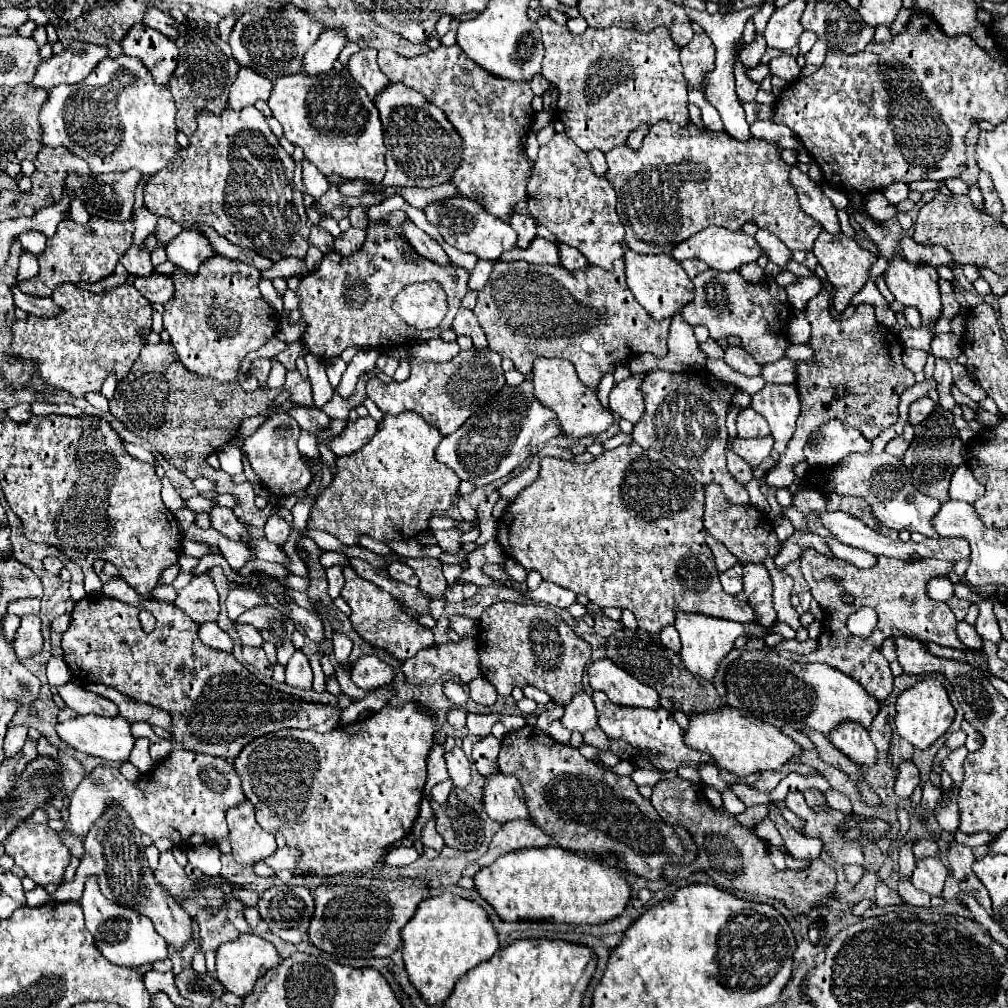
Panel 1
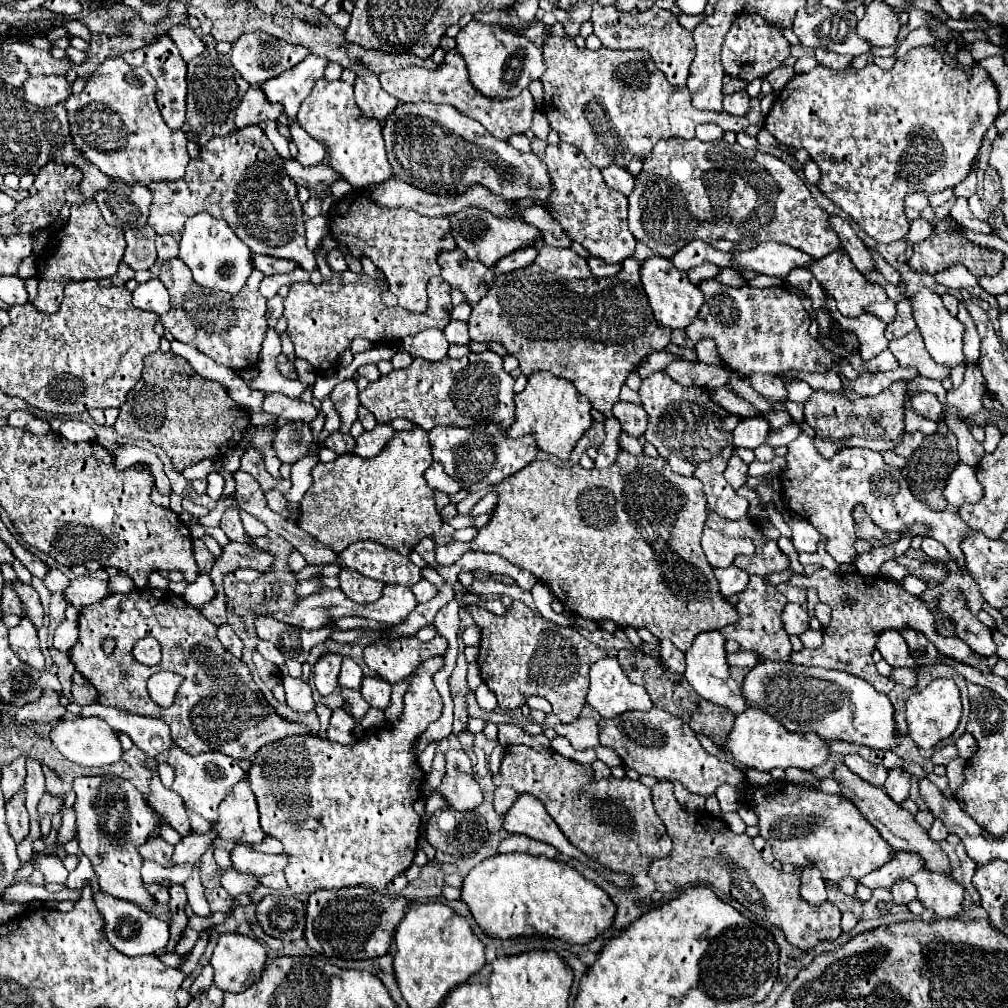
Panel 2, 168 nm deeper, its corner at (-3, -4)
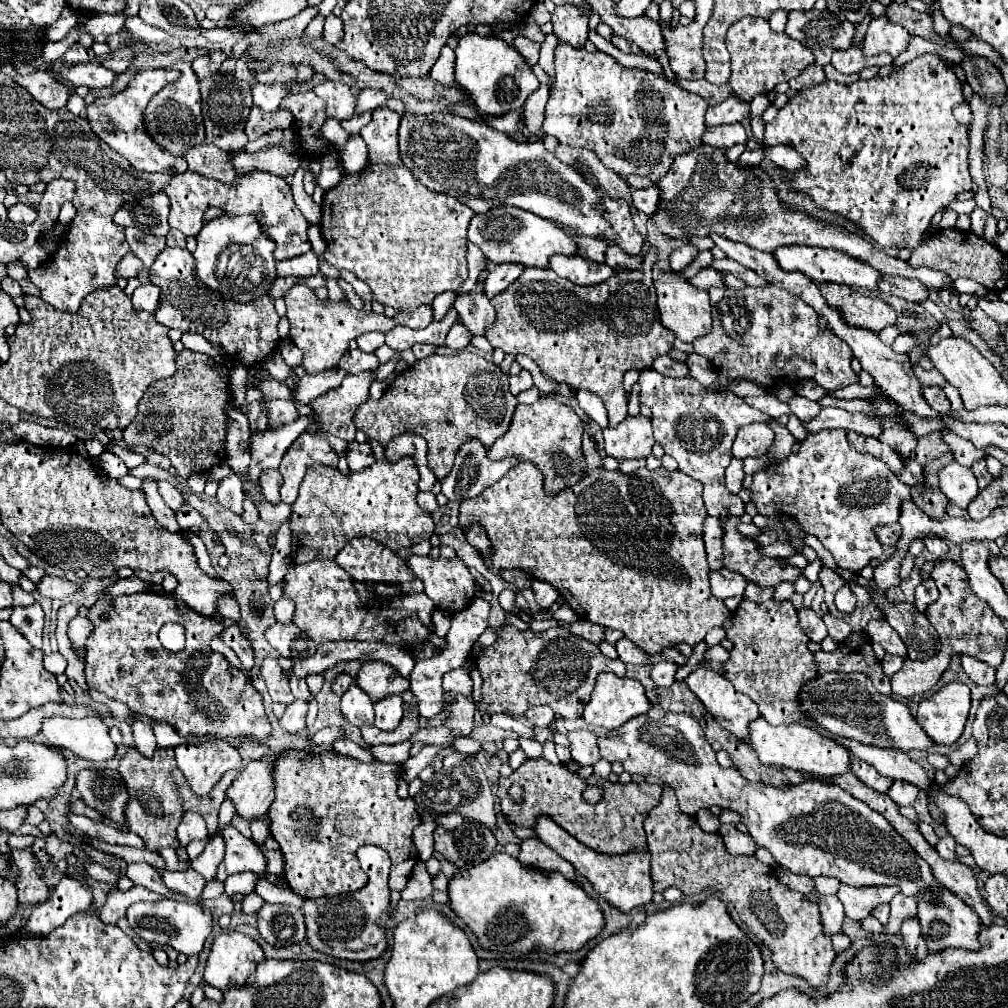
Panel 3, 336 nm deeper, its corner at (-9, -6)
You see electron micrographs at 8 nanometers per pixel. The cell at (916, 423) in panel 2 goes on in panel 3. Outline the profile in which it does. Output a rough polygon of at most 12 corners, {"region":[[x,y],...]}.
{"region":[[943,433],[955,453],[955,461],[971,467],[987,453],[973,449],[965,439]]}

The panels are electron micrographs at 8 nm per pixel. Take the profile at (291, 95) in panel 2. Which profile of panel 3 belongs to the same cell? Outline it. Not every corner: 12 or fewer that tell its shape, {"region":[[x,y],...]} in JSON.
{"region":[[263,85],[251,89],[253,103],[271,113],[291,93],[291,85]]}

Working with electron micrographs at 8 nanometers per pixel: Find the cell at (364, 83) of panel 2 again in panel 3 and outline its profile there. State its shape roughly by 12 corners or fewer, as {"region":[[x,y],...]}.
{"region":[[373,111],[361,129],[369,161],[403,165],[397,147],[401,115]]}

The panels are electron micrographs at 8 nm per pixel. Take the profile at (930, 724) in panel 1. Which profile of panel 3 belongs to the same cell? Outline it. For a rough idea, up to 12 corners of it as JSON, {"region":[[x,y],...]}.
{"region":[[953,681],[923,699],[915,719],[935,743],[963,733],[969,687]]}

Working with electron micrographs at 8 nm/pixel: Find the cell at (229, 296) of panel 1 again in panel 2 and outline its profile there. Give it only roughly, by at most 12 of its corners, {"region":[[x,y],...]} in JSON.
{"region":[[181,259],[159,279],[165,331],[231,369],[257,363],[265,275],[237,295],[201,289]]}

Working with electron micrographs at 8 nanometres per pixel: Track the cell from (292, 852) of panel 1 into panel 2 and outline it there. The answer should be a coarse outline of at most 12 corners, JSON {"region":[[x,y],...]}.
{"region":[[247,845],[231,851],[233,867],[241,873],[265,875],[283,871],[287,853],[265,855]]}

